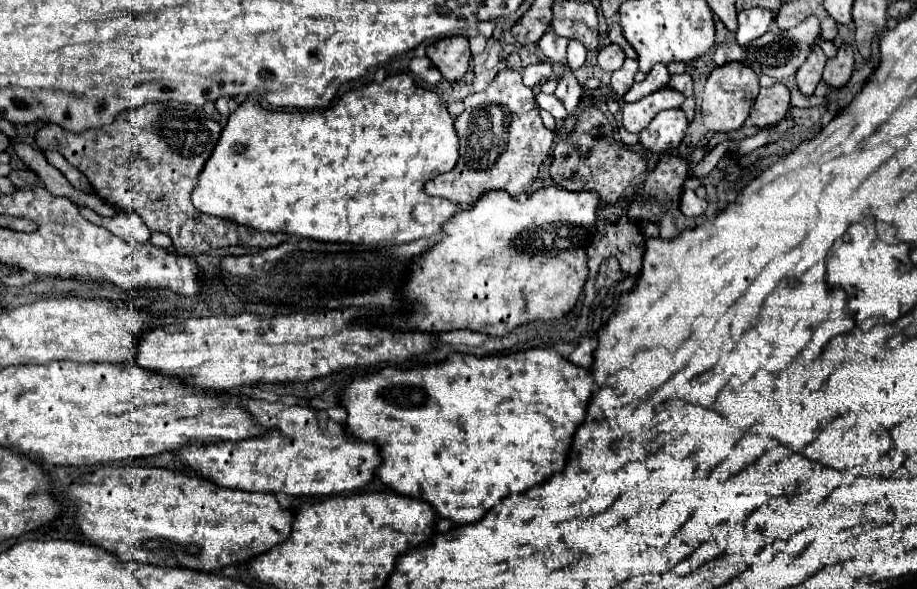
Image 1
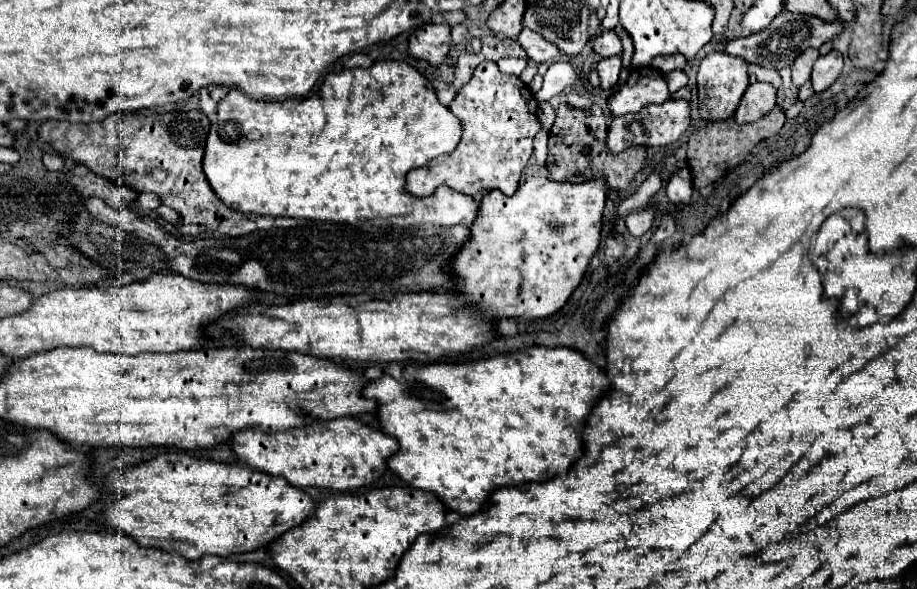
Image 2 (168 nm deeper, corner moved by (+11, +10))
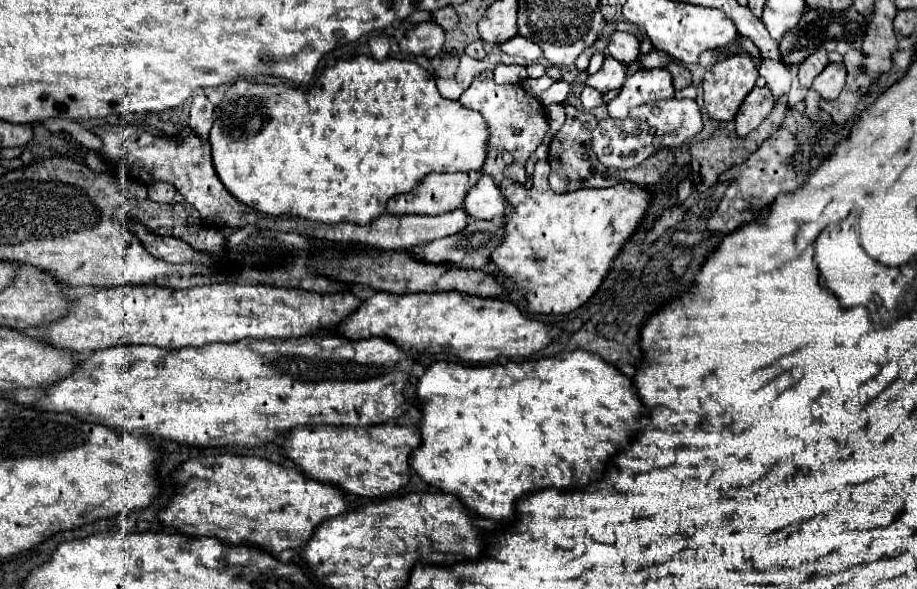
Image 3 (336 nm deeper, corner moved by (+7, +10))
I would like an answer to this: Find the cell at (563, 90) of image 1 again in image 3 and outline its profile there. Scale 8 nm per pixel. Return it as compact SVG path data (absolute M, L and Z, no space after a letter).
M517 35L517 37L501 43L499 47L501 47L505 53L509 53L509 55L523 57L527 63L543 61L543 55L541 55L541 49L537 47L537 43L533 43L531 39L525 39L523 35Z

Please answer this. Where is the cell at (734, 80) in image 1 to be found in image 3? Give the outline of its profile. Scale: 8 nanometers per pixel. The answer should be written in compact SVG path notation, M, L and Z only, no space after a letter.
M731 55L717 61L703 77L703 99L709 117L715 121L733 121L739 105L755 87L757 77L759 77L757 65L749 55Z

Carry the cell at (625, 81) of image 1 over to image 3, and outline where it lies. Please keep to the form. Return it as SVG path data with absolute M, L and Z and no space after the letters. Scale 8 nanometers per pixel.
M605 57L603 67L595 75L589 75L585 83L599 89L601 93L607 93L607 91L617 89L617 87L623 85L625 69L627 69L627 65L623 65L621 61L617 61L613 57Z

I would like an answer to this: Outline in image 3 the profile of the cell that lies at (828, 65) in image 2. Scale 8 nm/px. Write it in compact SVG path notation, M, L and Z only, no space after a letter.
M829 63L813 81L811 89L815 89L823 99L837 99L839 91L845 85L847 69L843 63Z

